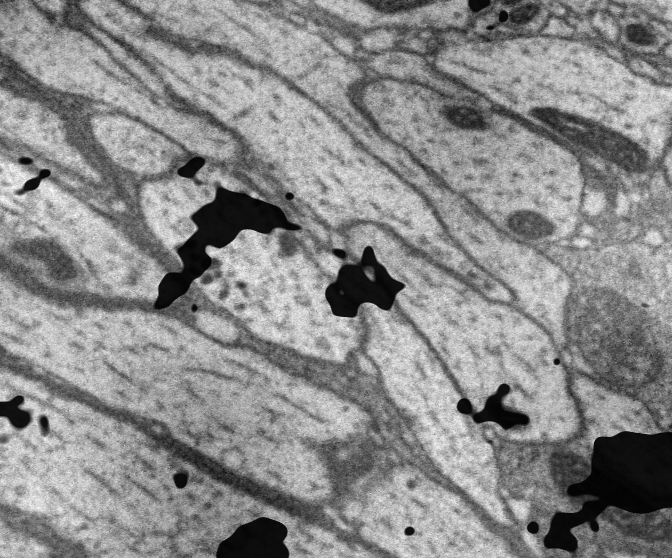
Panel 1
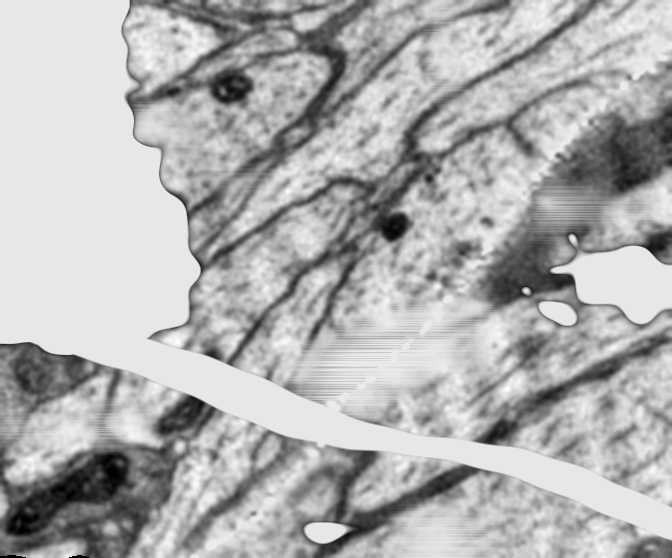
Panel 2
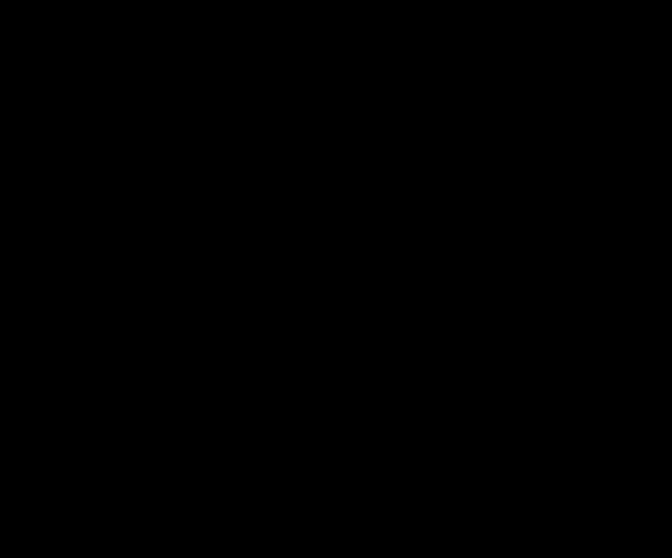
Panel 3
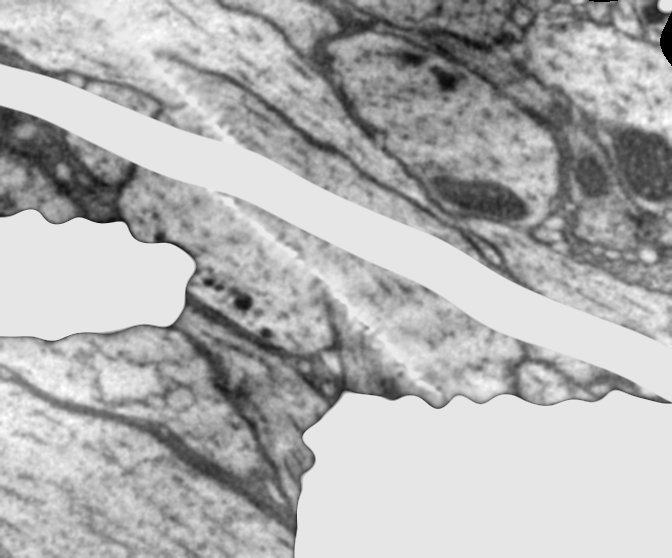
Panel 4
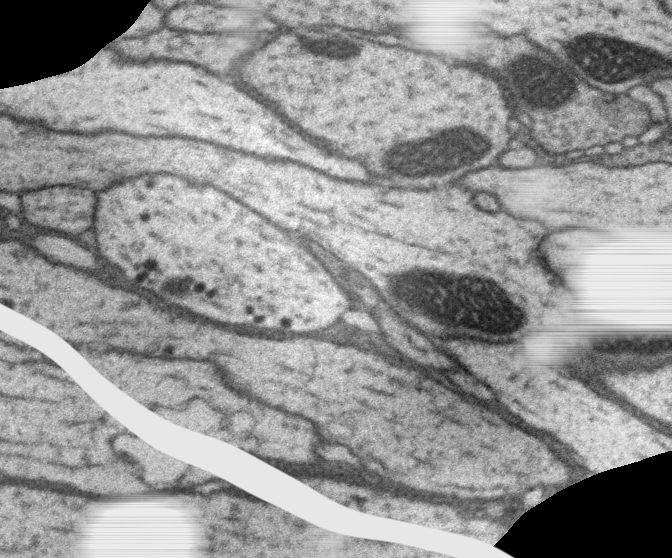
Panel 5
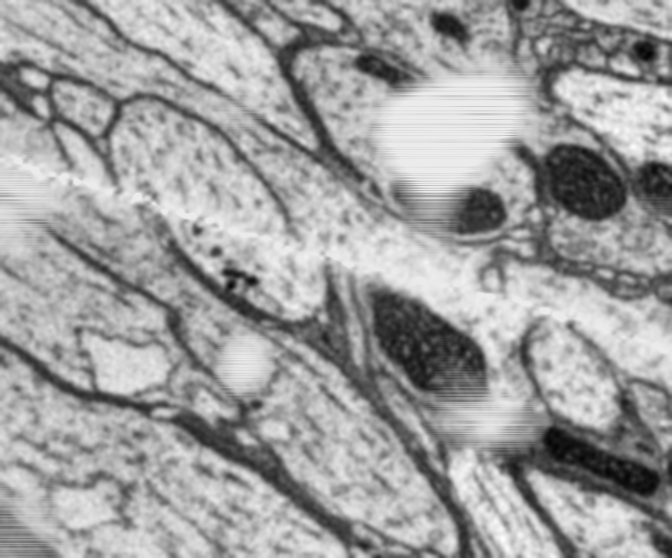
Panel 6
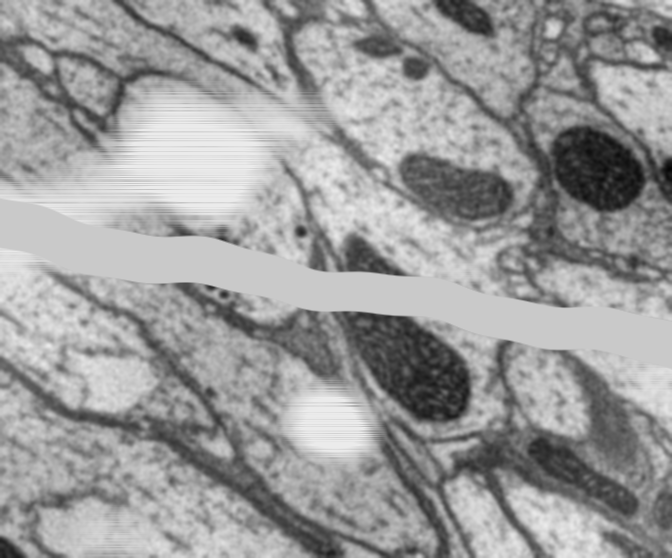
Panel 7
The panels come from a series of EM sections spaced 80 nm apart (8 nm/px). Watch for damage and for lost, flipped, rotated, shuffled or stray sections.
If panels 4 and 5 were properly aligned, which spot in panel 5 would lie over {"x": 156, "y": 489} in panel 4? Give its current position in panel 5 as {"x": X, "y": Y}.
{"x": 240, "y": 542}

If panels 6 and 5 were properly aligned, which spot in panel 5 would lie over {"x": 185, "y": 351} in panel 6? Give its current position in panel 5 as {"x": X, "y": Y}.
{"x": 223, "y": 391}

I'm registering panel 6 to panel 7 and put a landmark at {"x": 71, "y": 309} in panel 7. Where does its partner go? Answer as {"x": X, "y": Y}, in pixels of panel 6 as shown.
{"x": 85, "y": 290}

